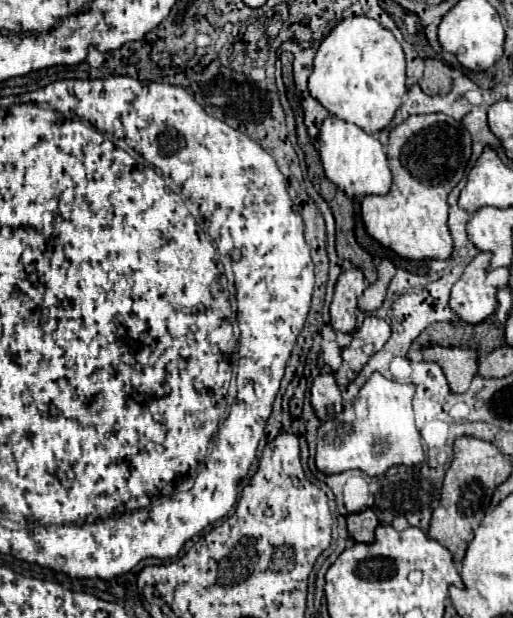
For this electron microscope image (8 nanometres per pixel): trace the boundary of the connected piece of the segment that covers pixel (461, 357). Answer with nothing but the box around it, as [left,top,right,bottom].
[406,346,478,394]

